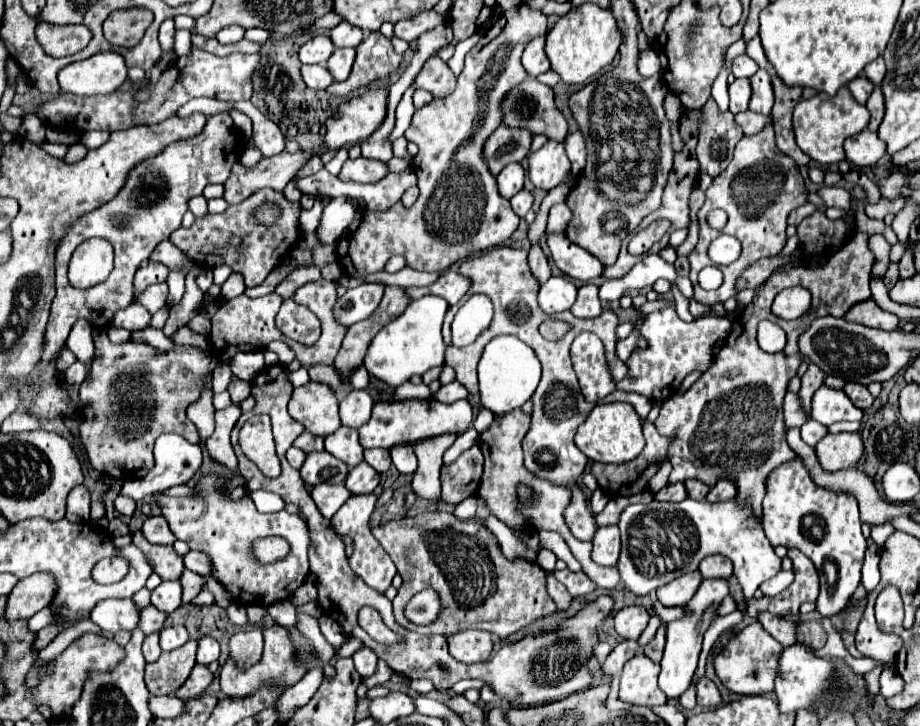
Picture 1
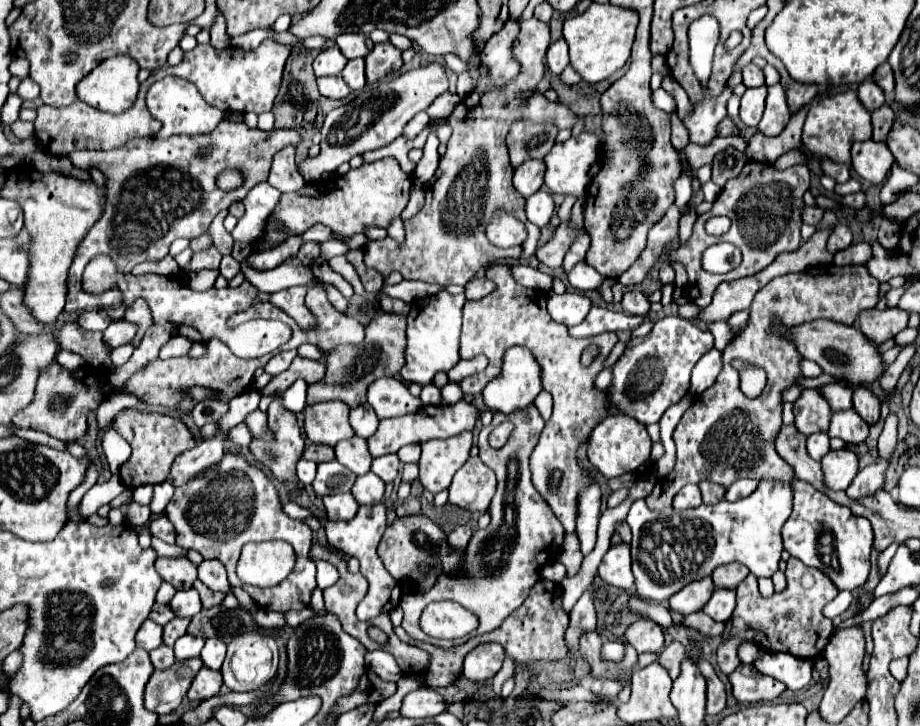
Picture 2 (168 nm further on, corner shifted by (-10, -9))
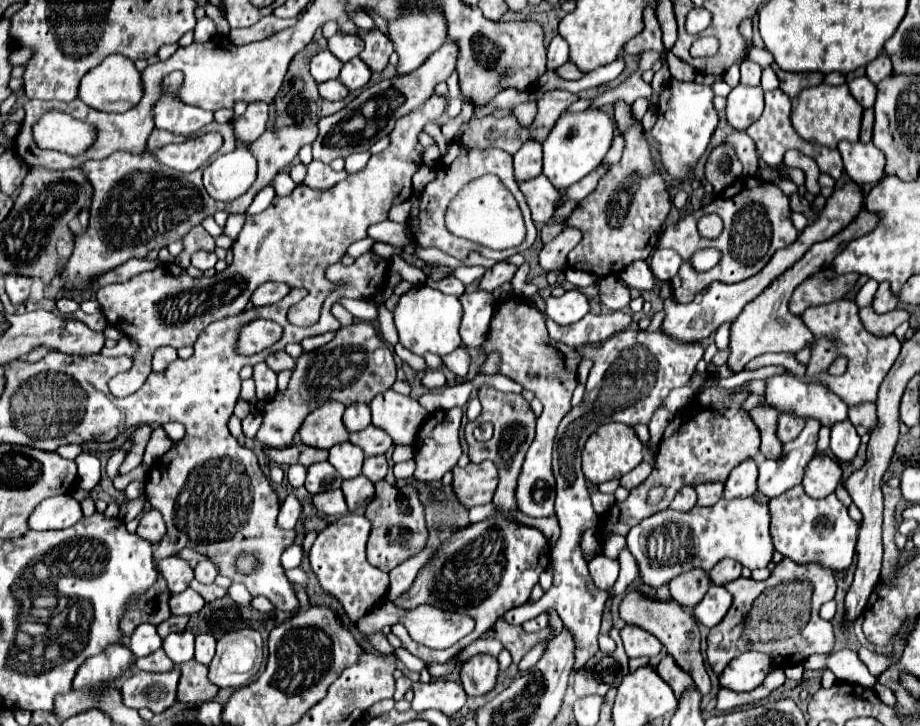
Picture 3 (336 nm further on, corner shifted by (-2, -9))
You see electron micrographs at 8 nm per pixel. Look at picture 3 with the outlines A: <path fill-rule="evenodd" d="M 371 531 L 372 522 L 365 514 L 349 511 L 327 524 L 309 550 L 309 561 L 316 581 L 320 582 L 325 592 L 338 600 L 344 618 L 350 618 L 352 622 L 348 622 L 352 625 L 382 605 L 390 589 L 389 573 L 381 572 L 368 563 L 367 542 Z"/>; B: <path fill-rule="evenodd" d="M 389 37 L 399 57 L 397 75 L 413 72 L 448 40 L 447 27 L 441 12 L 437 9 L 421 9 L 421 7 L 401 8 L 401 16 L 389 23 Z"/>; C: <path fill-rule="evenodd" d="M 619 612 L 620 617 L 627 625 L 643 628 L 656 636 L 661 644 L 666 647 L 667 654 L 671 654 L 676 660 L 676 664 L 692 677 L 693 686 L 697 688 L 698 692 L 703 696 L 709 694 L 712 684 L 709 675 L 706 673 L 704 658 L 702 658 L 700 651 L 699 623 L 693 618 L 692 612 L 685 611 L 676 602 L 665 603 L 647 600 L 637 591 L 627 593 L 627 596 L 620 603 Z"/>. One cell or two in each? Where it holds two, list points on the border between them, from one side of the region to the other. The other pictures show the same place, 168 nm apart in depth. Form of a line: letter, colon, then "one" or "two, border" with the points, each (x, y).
A: one
B: one
C: one

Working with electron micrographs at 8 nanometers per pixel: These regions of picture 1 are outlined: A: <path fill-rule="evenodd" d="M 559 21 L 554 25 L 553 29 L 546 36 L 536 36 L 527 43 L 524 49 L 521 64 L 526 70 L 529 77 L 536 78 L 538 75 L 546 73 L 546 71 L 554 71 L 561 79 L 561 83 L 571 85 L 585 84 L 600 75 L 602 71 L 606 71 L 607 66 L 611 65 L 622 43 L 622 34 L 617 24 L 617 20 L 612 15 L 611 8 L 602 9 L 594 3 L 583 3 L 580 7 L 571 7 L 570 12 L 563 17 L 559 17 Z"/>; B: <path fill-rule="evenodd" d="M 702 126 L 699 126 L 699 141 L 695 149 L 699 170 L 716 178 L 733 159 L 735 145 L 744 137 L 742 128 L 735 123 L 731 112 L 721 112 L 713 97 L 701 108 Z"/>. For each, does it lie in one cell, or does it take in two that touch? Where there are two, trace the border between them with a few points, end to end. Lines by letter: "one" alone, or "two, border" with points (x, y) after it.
A: two, border (545, 36), (544, 51), (551, 69)
B: one

